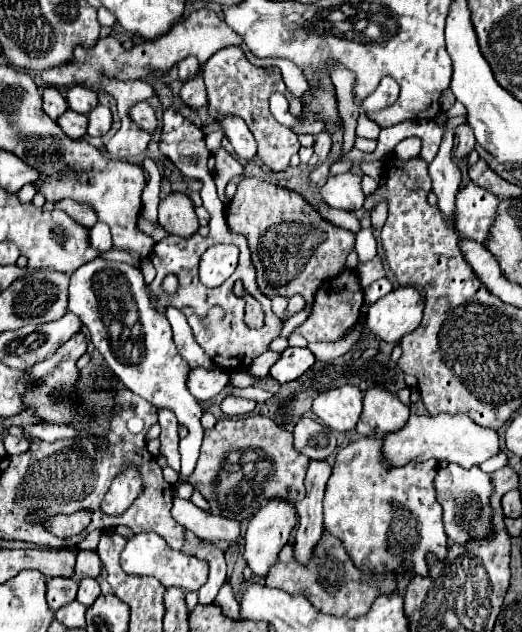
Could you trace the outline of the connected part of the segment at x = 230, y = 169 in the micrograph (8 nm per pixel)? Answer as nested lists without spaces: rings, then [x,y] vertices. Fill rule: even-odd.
[[[218,149],[214,153],[216,157],[216,169],[214,169],[214,181],[218,187],[218,195],[224,201],[224,187],[228,181],[236,179],[236,177],[244,177],[244,165],[230,153],[226,153],[224,149]]]

